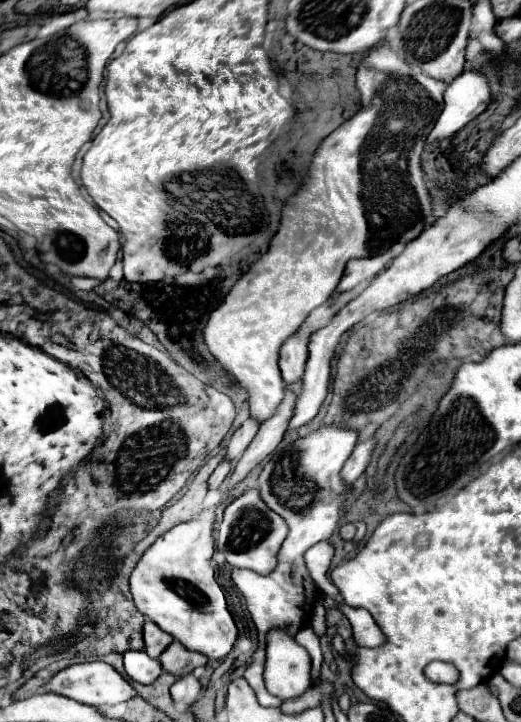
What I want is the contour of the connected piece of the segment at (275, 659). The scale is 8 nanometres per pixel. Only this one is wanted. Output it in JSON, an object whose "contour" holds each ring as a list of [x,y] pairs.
{"contour":[[[279,630],[267,634],[265,686],[273,696],[283,702],[303,696],[311,688],[309,670],[311,658],[303,646]]]}

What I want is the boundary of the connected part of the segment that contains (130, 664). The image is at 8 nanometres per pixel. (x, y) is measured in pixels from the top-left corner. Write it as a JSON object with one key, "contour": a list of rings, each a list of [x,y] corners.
{"contour":[[[129,650],[125,652],[125,672],[133,682],[153,684],[163,668],[158,659],[149,658],[144,650]]]}

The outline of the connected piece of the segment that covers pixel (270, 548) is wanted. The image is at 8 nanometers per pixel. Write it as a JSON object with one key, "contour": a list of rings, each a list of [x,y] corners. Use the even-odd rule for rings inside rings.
{"contour":[[[257,488],[245,490],[239,498],[235,498],[223,512],[223,520],[219,524],[219,532],[215,538],[215,546],[225,554],[227,562],[237,568],[249,568],[259,574],[269,574],[275,568],[275,554],[279,550],[279,542],[283,542],[287,534],[287,524],[279,514],[275,514],[261,498]]]}

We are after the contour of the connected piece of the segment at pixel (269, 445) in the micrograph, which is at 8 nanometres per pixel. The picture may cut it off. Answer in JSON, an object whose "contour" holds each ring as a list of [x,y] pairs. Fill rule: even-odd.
{"contour":[[[285,386],[285,396],[283,396],[283,400],[281,400],[277,412],[275,412],[271,418],[267,418],[267,420],[263,422],[263,426],[259,428],[257,438],[249,444],[247,452],[245,452],[243,458],[239,460],[235,472],[233,472],[231,480],[229,480],[229,486],[235,486],[237,482],[241,482],[241,480],[245,478],[245,474],[247,474],[249,470],[253,470],[253,466],[257,466],[265,456],[269,456],[269,454],[277,448],[277,444],[281,442],[283,432],[287,430],[289,420],[291,420],[291,416],[293,416],[297,398],[299,398],[297,386],[295,386],[295,388]]]}

